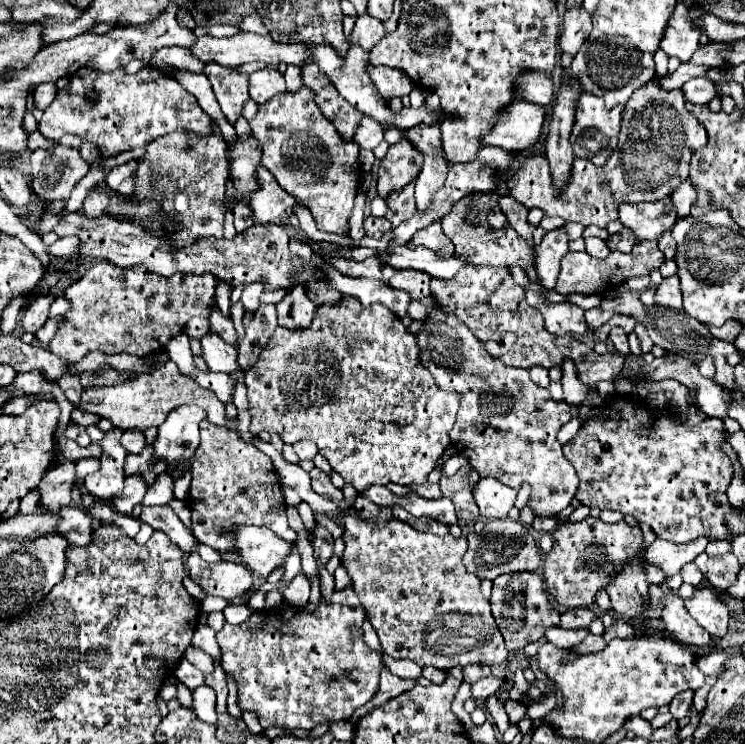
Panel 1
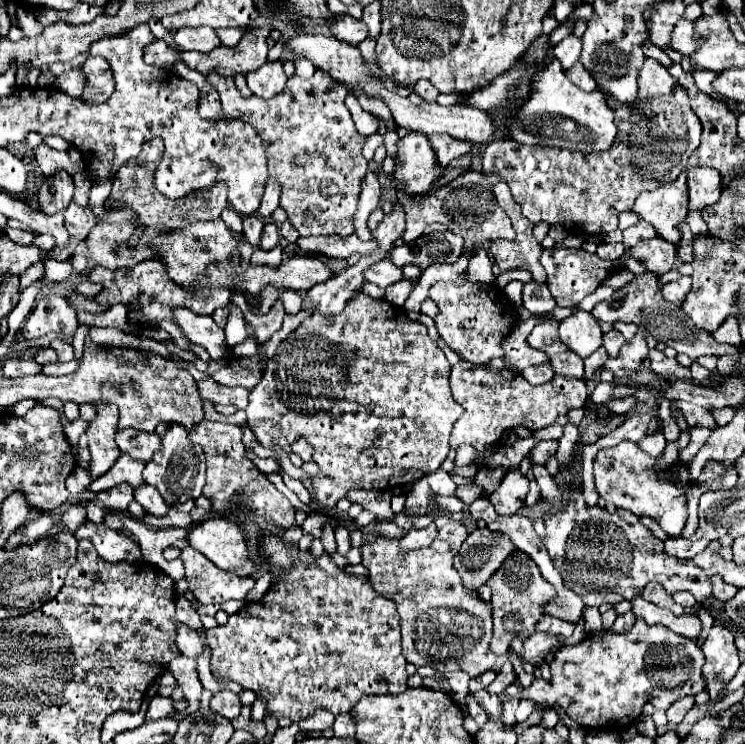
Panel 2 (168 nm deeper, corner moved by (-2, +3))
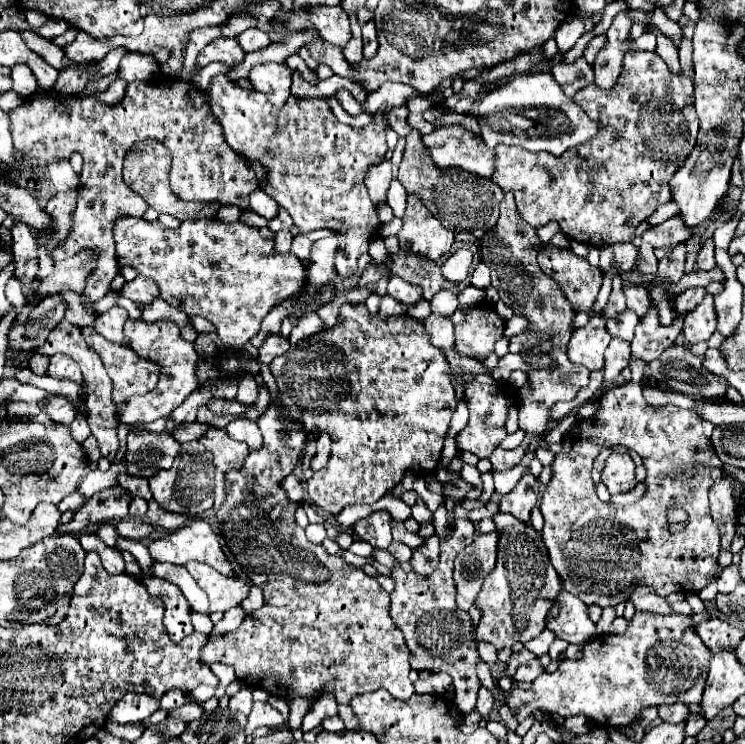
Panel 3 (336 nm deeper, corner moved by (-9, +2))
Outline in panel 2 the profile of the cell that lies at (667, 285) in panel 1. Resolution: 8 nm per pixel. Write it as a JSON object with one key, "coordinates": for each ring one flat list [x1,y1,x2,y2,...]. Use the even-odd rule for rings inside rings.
{"coordinates":[[681,276,677,282,669,282,663,286,663,298,667,302,673,304,681,304,685,300,685,296,691,292,691,278,689,276]]}

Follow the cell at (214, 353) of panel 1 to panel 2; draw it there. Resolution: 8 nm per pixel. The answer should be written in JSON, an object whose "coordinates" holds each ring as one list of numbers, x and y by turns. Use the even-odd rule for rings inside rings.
{"coordinates":[[173,308,173,318,177,328,193,342,203,346,213,360,227,358,227,344,225,344,225,332,219,328,211,316,199,316,193,314,187,308]]}

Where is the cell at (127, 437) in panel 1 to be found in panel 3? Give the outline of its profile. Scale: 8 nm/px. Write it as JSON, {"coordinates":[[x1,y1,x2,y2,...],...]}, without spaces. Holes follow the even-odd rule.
{"coordinates":[[134,431,128,435,126,463,128,471,138,477,150,477,158,469,170,469,180,443,170,433]]}

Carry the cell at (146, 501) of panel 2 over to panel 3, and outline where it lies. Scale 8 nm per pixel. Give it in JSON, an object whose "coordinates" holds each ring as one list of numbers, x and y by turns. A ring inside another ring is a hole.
{"coordinates":[[122,475,120,477,120,485,130,489,130,493,134,497,142,497,146,501,152,499,150,495,150,487,148,487,148,479,142,479,142,477,136,477,136,475]]}

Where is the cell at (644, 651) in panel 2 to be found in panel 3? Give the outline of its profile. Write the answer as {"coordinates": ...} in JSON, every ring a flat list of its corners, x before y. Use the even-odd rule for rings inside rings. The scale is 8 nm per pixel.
{"coordinates":[[636,611,624,635,596,635,590,643,584,645,582,653,584,655,578,661,564,659,558,665,556,673,542,673,532,681,532,687,528,691,518,687,512,689,508,707,512,709,518,723,524,721,532,711,540,709,546,713,556,713,560,717,586,715,602,727,626,727,640,717,642,709,652,705,672,705,676,701,686,705,700,703,708,661,712,657,710,649,694,633,694,623,688,615,650,615,642,611]]}

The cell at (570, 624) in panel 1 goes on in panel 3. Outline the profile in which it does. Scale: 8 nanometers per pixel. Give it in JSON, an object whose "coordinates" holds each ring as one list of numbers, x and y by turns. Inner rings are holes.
{"coordinates":[[544,629,536,639,532,639,532,641,526,643,526,649,530,649,532,653,536,653,540,657,540,655,544,655,548,651,548,647,552,645,554,639,556,639,556,635,550,629]]}

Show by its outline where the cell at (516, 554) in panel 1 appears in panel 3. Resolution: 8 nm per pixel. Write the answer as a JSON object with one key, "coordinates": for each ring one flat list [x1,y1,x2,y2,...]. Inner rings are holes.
{"coordinates":[[488,533,478,535,458,557,456,557,456,569,454,569,454,581,456,581,456,603,458,609,468,611,474,605,474,599,482,587,482,581,490,571,494,571,496,555,498,555,498,539,500,535]]}

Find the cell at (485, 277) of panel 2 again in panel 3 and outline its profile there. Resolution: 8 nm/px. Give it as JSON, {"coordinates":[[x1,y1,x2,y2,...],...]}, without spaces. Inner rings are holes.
{"coordinates":[[440,289,438,295,434,295,434,299,430,301,430,307,434,313,448,317,458,309,458,293,450,289]]}

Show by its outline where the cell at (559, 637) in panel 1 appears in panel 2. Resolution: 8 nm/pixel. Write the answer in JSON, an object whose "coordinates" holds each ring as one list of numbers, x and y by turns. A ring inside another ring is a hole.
{"coordinates":[[535,632,531,634,531,638,527,638,523,642,523,652,521,652,521,658,525,662,531,662,531,664,539,664,541,660,545,660,547,652,549,650,559,650,561,644,557,640,557,636,551,636,551,634,543,634,543,632]]}

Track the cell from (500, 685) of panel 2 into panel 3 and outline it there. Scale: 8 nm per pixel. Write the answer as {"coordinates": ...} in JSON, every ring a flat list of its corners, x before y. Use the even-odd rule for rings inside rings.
{"coordinates":[[534,659,534,661,530,661,528,665,518,667,518,671,514,673,512,679,516,683,520,683,520,681,530,681,530,683,532,683,540,673,544,673,544,669,542,669,542,665,538,663,538,659]]}

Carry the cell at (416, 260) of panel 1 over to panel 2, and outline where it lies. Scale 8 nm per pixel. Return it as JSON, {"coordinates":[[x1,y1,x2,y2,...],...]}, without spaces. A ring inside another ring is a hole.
{"coordinates":[[351,234,349,238,339,238,339,236,307,236,307,238,297,238,295,246,301,252,305,252,305,254,337,258,337,260,343,260,343,258,347,258,353,252,369,254,371,250,375,250,373,240,361,242,355,234]]}

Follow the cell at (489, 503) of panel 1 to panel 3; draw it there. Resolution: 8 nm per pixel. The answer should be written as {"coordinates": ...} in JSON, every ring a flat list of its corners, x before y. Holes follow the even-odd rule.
{"coordinates":[[526,473,526,475,522,475,522,479,516,485,514,491,502,495,500,511,510,513,516,519,528,523,530,521,530,513,532,513,532,509,538,503,538,493,540,493,538,479,534,475,530,475,530,473]]}

